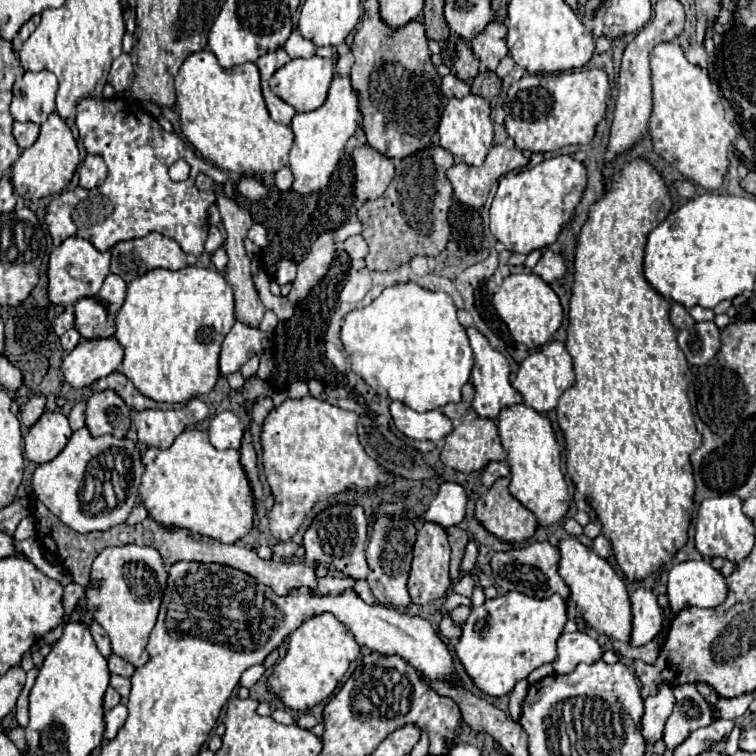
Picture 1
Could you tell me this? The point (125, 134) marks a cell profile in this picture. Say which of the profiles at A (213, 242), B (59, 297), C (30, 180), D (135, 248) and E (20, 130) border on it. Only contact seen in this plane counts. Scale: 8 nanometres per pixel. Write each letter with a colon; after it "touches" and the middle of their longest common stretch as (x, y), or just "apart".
A: touches (206, 238)
B: touches (86, 240)
C: touches (58, 193)
D: touches (163, 235)
E: apart

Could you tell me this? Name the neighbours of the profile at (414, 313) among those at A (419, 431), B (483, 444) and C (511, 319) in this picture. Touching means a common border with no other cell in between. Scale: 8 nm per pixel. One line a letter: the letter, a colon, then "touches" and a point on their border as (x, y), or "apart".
A: touches (414, 409)
B: touches (460, 395)
C: apart

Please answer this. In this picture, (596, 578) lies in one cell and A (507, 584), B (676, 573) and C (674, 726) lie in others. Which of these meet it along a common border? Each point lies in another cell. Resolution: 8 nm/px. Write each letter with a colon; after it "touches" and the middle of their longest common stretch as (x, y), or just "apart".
A: touches (559, 573)
B: apart
C: apart

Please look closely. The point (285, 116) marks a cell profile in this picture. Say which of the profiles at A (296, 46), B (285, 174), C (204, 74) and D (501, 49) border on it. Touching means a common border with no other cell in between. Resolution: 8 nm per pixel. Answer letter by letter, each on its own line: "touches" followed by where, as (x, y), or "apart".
A: apart
B: apart
C: touches (267, 108)
D: apart

